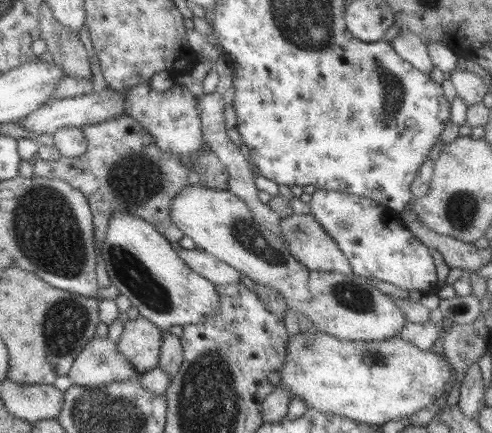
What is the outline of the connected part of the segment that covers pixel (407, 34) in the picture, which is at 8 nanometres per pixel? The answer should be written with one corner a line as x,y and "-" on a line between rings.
399,30
389,44
399,58
409,62
421,73
428,75
433,66
430,57
428,57
426,46
416,34
412,34
410,31

